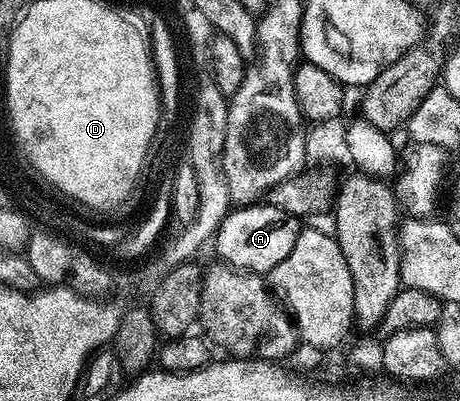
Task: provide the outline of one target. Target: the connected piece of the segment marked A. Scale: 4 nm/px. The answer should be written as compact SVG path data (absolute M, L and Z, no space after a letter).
M245 204L240 208L230 209L215 231L217 254L225 261L222 263L228 264L237 272L268 275L269 270L275 268L275 264L279 264L279 260L283 260L283 256L287 256L287 252L291 252L291 248L295 246L299 229L299 223L297 222L298 219L294 215L268 204Z

